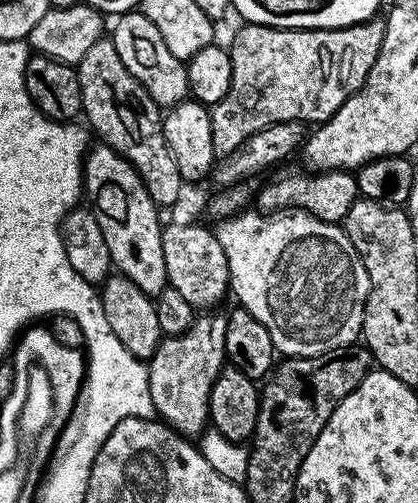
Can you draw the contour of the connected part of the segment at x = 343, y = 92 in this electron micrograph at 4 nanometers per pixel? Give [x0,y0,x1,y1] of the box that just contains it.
[209,17,385,157]

